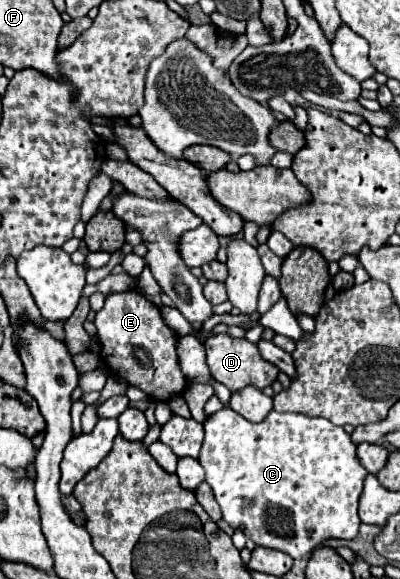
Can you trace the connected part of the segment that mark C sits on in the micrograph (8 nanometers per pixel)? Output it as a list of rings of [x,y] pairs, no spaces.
[[[222,407],[220,411],[216,411],[214,415],[210,415],[204,421],[204,431],[206,431],[206,437],[204,437],[204,443],[202,443],[202,451],[200,451],[198,461],[200,461],[200,465],[206,471],[206,483],[214,491],[214,497],[216,497],[220,509],[222,509],[224,521],[230,527],[234,527],[234,529],[242,529],[246,533],[246,537],[250,537],[256,545],[284,551],[294,561],[300,561],[306,555],[310,555],[310,551],[314,547],[318,547],[322,541],[326,541],[326,539],[354,539],[358,535],[358,529],[360,529],[360,523],[362,523],[360,517],[358,517],[358,499],[362,495],[364,479],[370,473],[362,467],[362,463],[358,459],[358,453],[356,453],[356,447],[358,445],[352,443],[350,435],[344,431],[344,427],[336,427],[334,423],[330,423],[324,417],[308,417],[308,415],[298,415],[298,413],[278,413],[274,409],[270,411],[270,415],[266,415],[266,419],[262,423],[250,423],[242,415],[238,415],[236,411],[232,411],[230,407]]]

